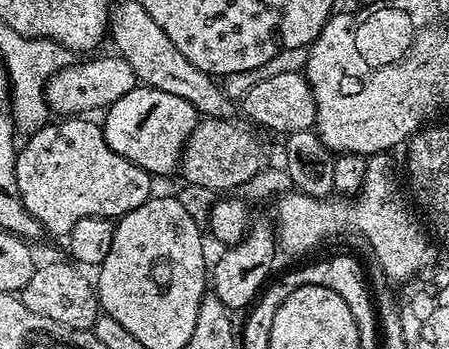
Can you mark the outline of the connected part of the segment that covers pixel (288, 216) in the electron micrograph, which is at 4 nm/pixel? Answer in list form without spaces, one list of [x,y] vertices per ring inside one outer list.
[[[381,153],[367,160],[365,181],[357,195],[319,199],[295,189],[281,194],[275,200],[276,223],[274,222],[279,250],[289,251],[292,255],[304,255],[335,235],[353,231],[372,246],[386,278],[393,279],[400,285],[419,276],[423,272],[420,270],[432,263],[432,247],[428,244],[428,235],[424,232],[423,225],[412,216],[413,208],[404,204],[396,171],[388,158],[387,154]]]

